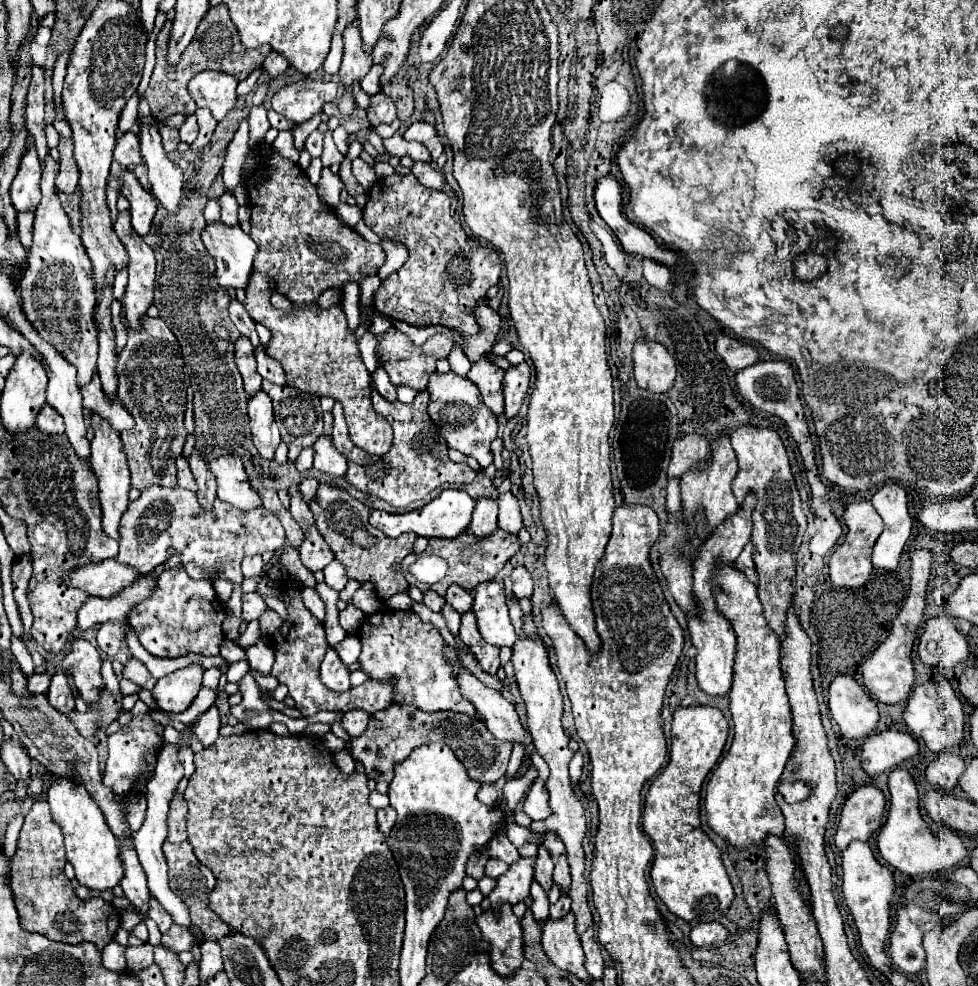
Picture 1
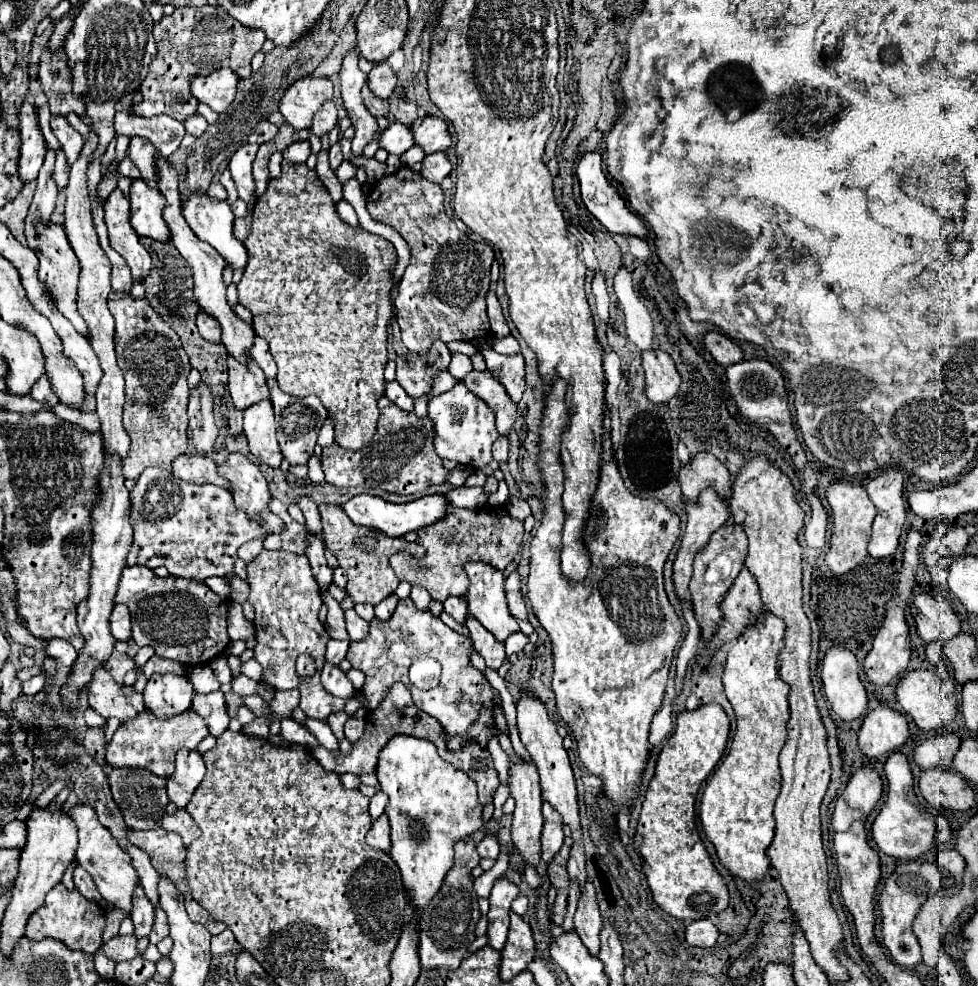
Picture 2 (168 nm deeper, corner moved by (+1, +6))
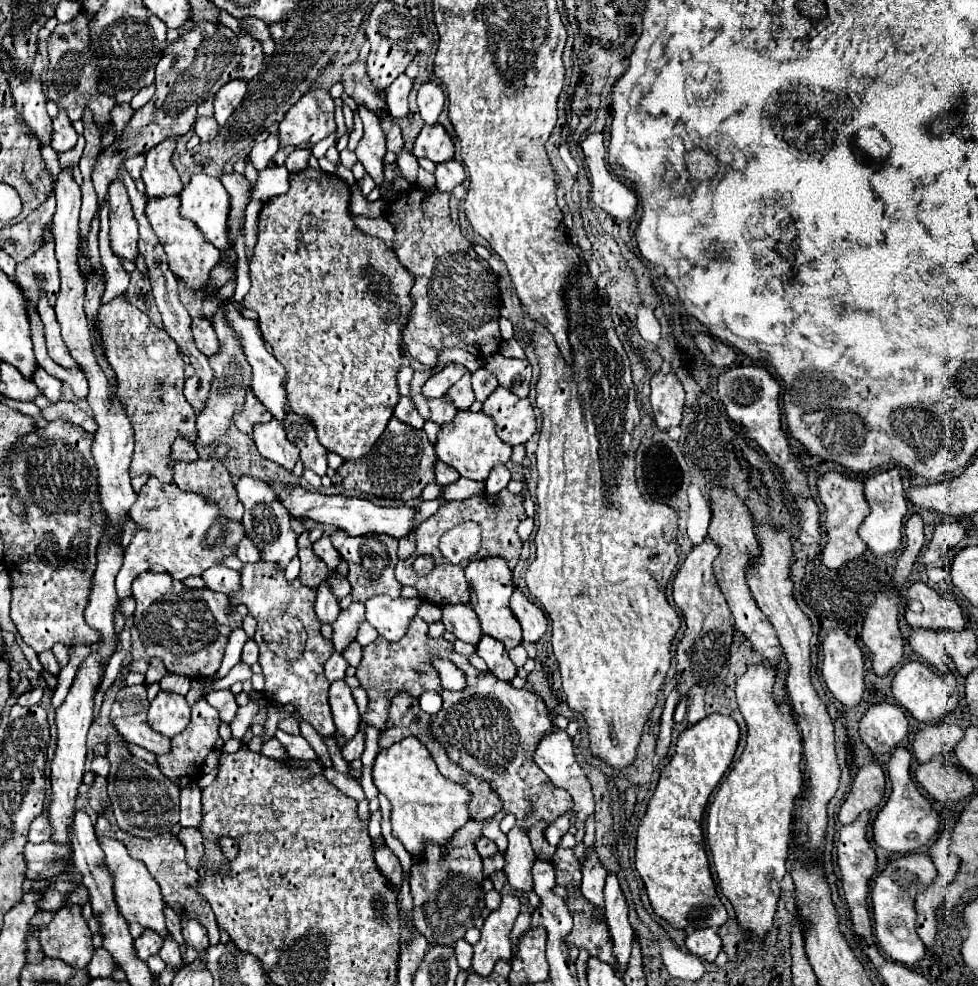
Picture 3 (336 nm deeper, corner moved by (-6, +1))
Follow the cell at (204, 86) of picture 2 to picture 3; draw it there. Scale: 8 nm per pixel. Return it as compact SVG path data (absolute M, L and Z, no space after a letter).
M237 79L237 81L229 81L225 83L217 93L215 93L215 99L213 99L213 105L215 105L215 121L219 125L223 125L229 115L235 111L235 107L241 103L243 95L247 91L247 83Z

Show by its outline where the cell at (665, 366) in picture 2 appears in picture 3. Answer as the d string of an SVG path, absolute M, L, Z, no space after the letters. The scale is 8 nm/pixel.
M657 371L651 377L651 407L657 427L669 429L671 425L679 425L683 401L685 401L683 385L673 371L669 373Z

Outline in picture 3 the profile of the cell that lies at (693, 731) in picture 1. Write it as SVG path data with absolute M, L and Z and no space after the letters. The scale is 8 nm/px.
M713 713L687 727L677 741L675 755L661 769L661 777L647 813L637 831L635 867L645 883L653 911L675 929L721 927L727 923L727 911L721 903L705 855L701 819L711 791L721 781L733 761L739 741L735 719Z

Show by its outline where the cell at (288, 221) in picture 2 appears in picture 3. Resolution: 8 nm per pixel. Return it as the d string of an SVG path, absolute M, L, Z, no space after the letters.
M307 167L299 173L291 173L289 177L289 191L285 195L277 195L269 201L263 203L261 211L259 211L259 233L257 233L257 243L253 249L253 257L251 257L251 291L245 295L243 305L249 309L255 309L259 313L259 329L261 335L265 339L265 343L269 343L273 347L273 355L275 359L285 367L287 371L287 379L285 379L285 391L287 391L287 401L289 407L297 413L305 413L309 415L309 419L313 421L313 425L317 427L317 435L319 435L319 443L325 445L325 449L339 453L343 459L347 461L357 461L361 459L371 447L373 443L381 437L381 433L385 431L393 409L399 401L399 389L397 389L397 381L395 375L401 367L401 331L407 323L407 313L409 307L413 305L413 301L409 299L409 291L413 287L413 277L409 275L409 271L399 263L395 251L377 237L369 237L363 235L361 231L353 229L353 221L349 217L349 195L351 189L347 183L343 183L337 175L329 175L321 169L313 169Z

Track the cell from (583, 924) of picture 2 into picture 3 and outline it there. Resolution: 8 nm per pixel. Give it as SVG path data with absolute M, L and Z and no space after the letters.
M591 851L589 859L583 867L581 893L595 907L595 913L605 913L605 899L603 899L605 877L607 877L607 871L601 867L601 863L597 859L597 853Z

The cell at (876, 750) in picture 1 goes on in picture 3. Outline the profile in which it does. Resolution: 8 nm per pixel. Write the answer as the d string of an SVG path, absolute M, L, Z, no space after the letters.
M877 703L867 709L859 723L859 735L865 745L875 753L889 753L907 741L909 721L901 707L889 703Z

